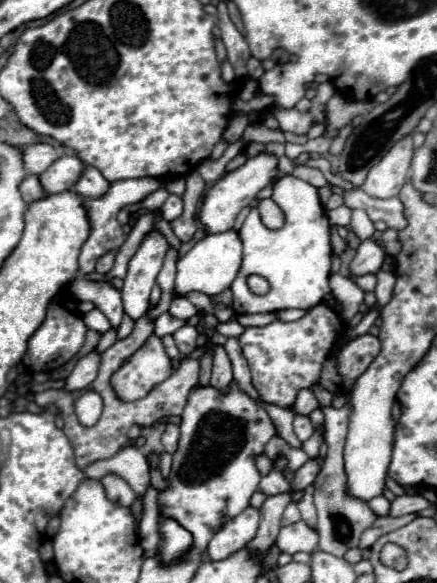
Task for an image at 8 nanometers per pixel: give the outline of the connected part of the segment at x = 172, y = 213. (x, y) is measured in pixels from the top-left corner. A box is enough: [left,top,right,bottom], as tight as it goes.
[161,194,183,222]

